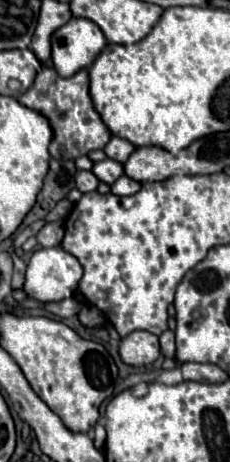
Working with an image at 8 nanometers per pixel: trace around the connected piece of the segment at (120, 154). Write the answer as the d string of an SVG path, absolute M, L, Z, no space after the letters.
M111 137L103 151L105 151L105 155L107 155L109 159L115 159L115 161L119 161L119 163L125 163L125 161L129 159L129 155L133 153L133 149L135 149L135 147L133 147L129 141L125 141L125 139L121 139L121 137Z

